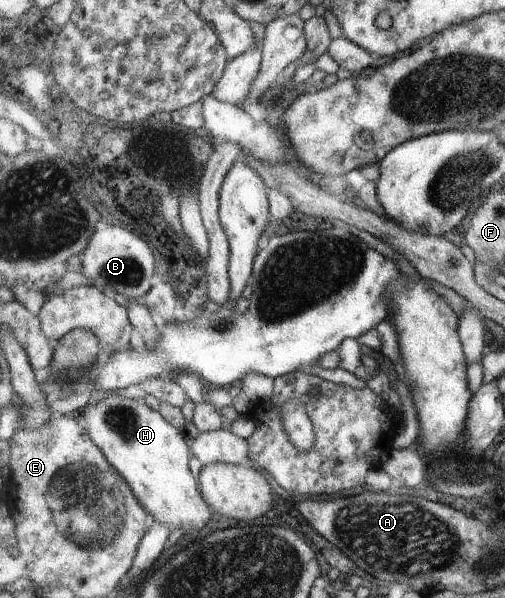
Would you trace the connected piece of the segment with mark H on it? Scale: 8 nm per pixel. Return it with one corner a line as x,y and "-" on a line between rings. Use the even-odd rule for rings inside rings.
108,391
107,397
93,405
89,405
80,417
86,427
87,433
95,441
103,453
110,460
111,465
125,477
135,497
143,503
143,507
153,515
153,519
167,525
169,529
178,527
203,527
207,521
211,523
217,519
211,505
205,501
200,485
197,485
197,477
191,473
192,451
185,441
185,434
174,424
169,423
160,410
155,411
149,405
143,404
140,398
128,398
119,391

